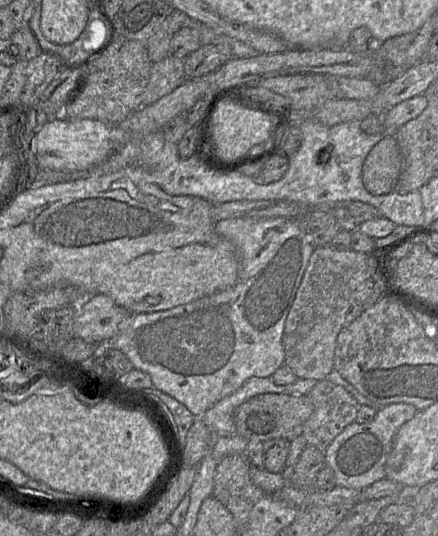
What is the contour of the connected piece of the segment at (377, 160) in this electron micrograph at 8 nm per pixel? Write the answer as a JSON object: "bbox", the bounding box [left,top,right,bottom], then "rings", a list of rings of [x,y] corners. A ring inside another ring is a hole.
{"bbox":[362,135,402,195],"rings":[[[386,135],[376,143],[362,166],[362,181],[372,195],[384,195],[394,190],[402,171],[400,149],[394,135]]]}

